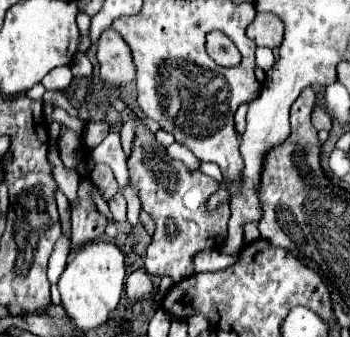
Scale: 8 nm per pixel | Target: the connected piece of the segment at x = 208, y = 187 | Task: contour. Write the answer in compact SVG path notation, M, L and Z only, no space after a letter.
M135 127L133 137L133 153L127 161L129 179L133 189L139 195L141 207L155 219L157 231L153 235L153 243L147 249L145 269L151 275L169 275L175 283L193 275L193 257L205 249L217 249L225 241L229 207L219 205L217 209L207 209L207 199L217 193L219 185L215 179L199 173L189 173L183 161L165 159L167 149L155 141L155 135L145 127Z

